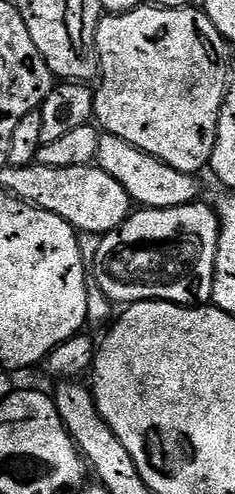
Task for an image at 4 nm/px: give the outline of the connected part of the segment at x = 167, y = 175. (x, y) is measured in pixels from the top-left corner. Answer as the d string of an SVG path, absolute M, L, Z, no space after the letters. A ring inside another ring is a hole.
M102 133L99 140L99 152L95 163L107 176L115 176L119 184L127 188L127 196L138 206L147 210L163 208L179 208L198 201L198 179L187 172L179 172L167 164L163 164L155 156L127 144L127 140L119 140L119 136Z

